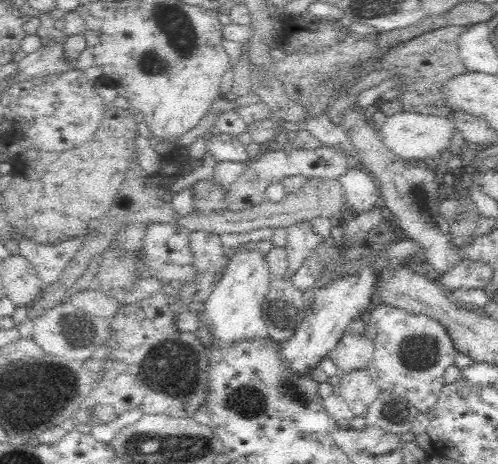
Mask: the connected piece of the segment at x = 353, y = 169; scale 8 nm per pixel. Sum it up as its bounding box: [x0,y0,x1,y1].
[340,163,381,215]

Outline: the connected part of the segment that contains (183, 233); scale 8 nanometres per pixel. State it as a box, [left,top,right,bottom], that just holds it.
[143,224,193,285]

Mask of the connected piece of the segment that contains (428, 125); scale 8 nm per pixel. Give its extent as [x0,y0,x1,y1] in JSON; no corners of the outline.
[379,110,456,161]

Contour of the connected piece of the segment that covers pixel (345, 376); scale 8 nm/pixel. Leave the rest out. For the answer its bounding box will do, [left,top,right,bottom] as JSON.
[335,369,381,416]

